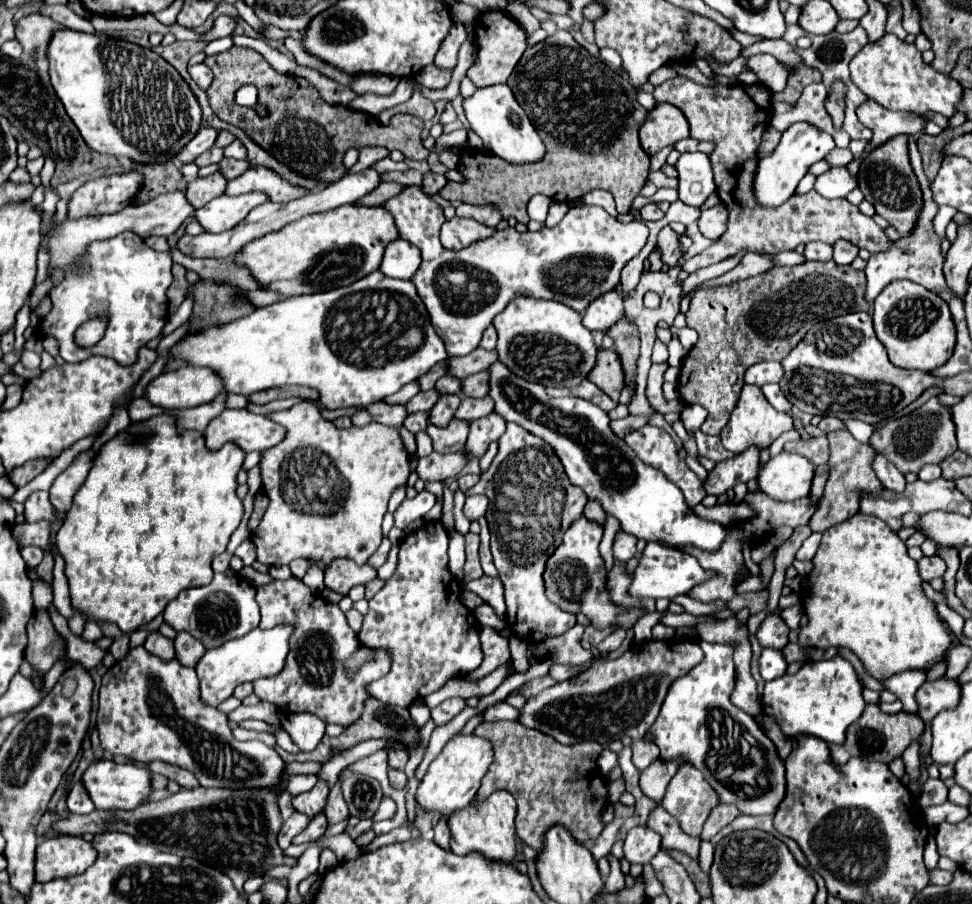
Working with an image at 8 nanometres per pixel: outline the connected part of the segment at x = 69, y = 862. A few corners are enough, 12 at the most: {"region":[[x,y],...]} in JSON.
{"region":[[57,834],[37,846],[35,878],[77,876],[97,852],[83,836]]}

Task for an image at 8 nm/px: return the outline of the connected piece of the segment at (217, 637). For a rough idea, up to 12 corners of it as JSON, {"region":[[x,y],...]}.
{"region":[[215,574],[163,616],[205,648],[259,626],[255,586]]}

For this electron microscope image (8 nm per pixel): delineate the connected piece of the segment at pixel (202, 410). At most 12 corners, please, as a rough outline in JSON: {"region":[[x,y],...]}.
{"region":[[227,392],[209,404],[173,410],[177,424],[203,432],[227,408]]}

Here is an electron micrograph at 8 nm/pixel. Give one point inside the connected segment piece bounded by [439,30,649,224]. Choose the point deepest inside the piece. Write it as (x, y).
(587, 115)

